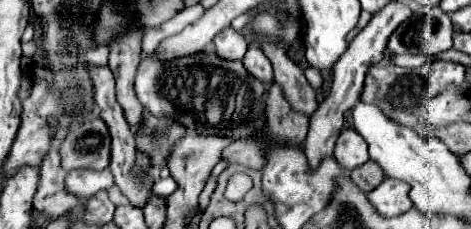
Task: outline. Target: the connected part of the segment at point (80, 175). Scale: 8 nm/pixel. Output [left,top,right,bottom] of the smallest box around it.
[65,169,115,199]

